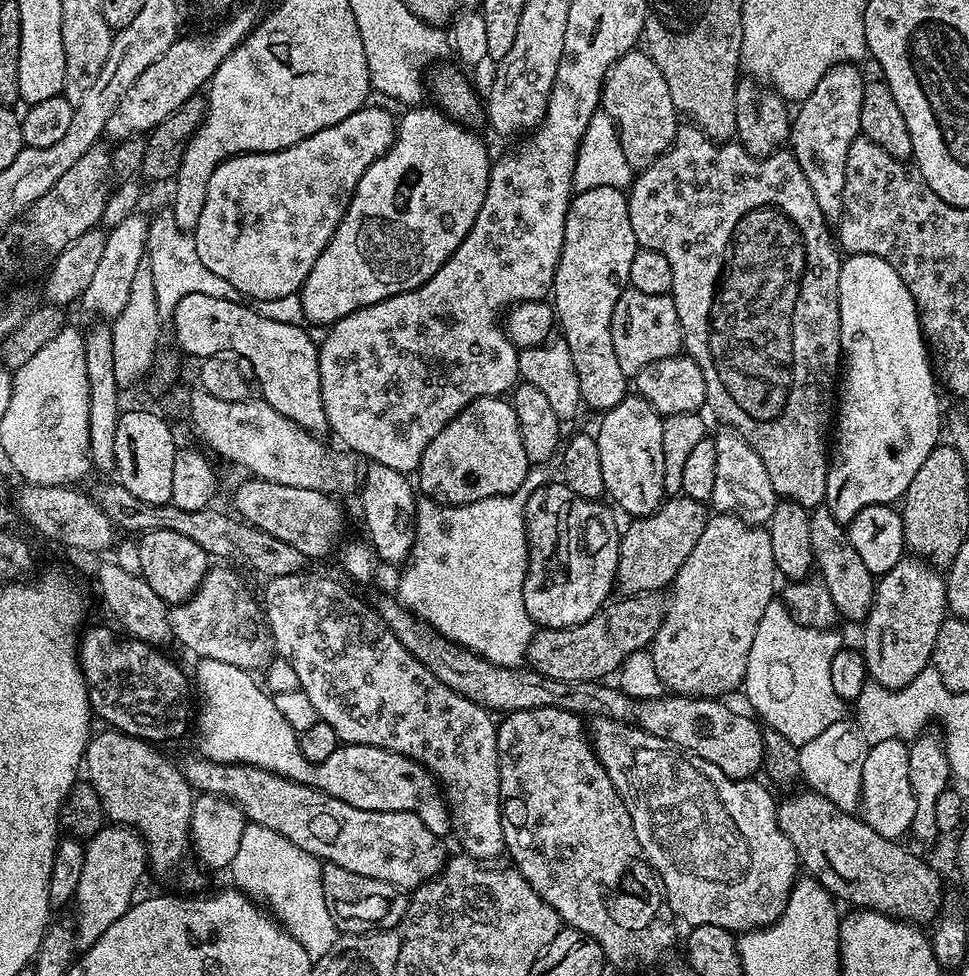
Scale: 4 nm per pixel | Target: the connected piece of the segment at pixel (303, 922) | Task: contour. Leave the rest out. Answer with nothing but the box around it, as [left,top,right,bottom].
[231,823,338,956]

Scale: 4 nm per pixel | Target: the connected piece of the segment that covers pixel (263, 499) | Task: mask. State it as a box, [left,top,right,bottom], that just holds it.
[232,478,344,561]

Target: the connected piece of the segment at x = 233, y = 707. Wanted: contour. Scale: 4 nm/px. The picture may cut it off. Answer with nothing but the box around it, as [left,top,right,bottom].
[194,658,449,838]

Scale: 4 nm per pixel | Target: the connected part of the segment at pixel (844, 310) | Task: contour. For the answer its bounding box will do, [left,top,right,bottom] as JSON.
[824,254,942,526]

